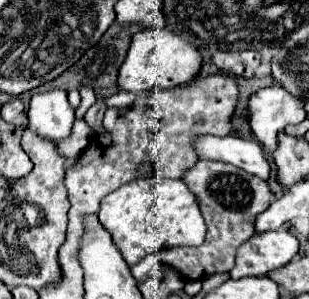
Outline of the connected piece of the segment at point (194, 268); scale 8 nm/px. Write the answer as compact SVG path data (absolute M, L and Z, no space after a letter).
M199 160L195 168L185 174L185 184L197 196L205 224L207 236L205 242L197 248L175 247L163 249L159 258L163 264L169 264L177 272L183 274L187 280L199 280L215 272L229 272L235 266L235 252L237 248L253 236L253 222L257 214L269 208L269 186L265 180L241 172L225 162L215 160Z

